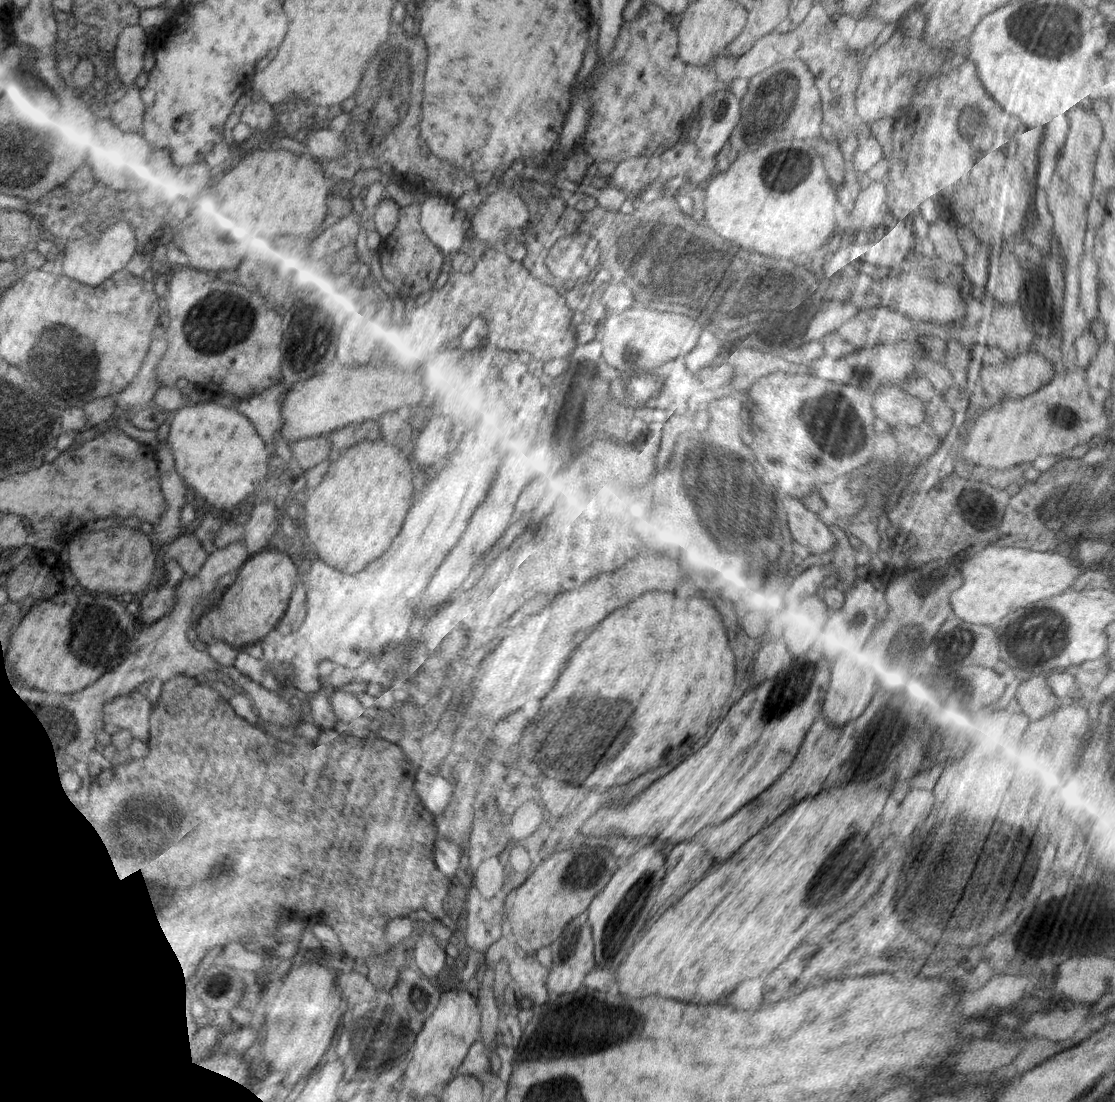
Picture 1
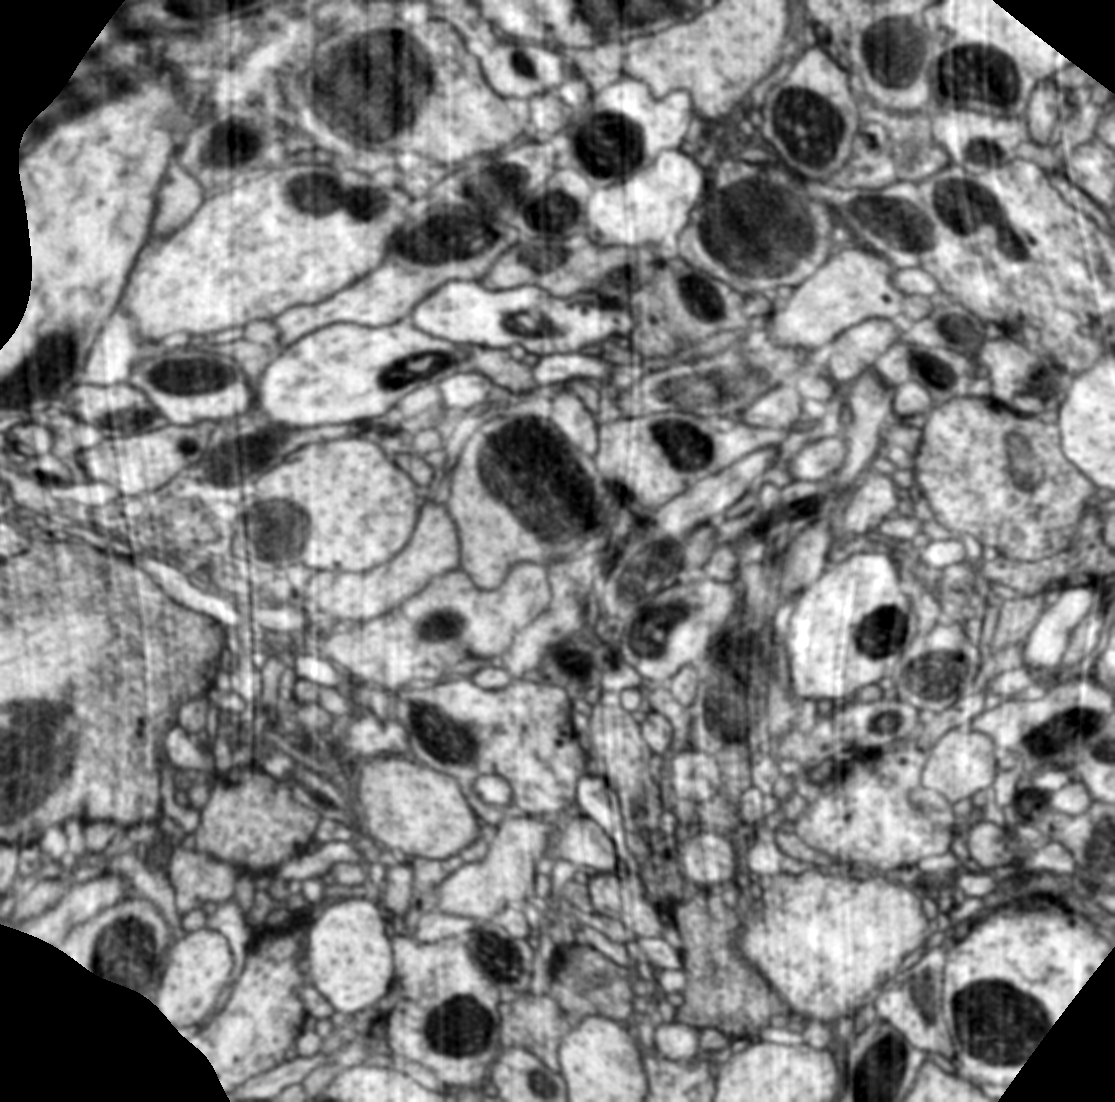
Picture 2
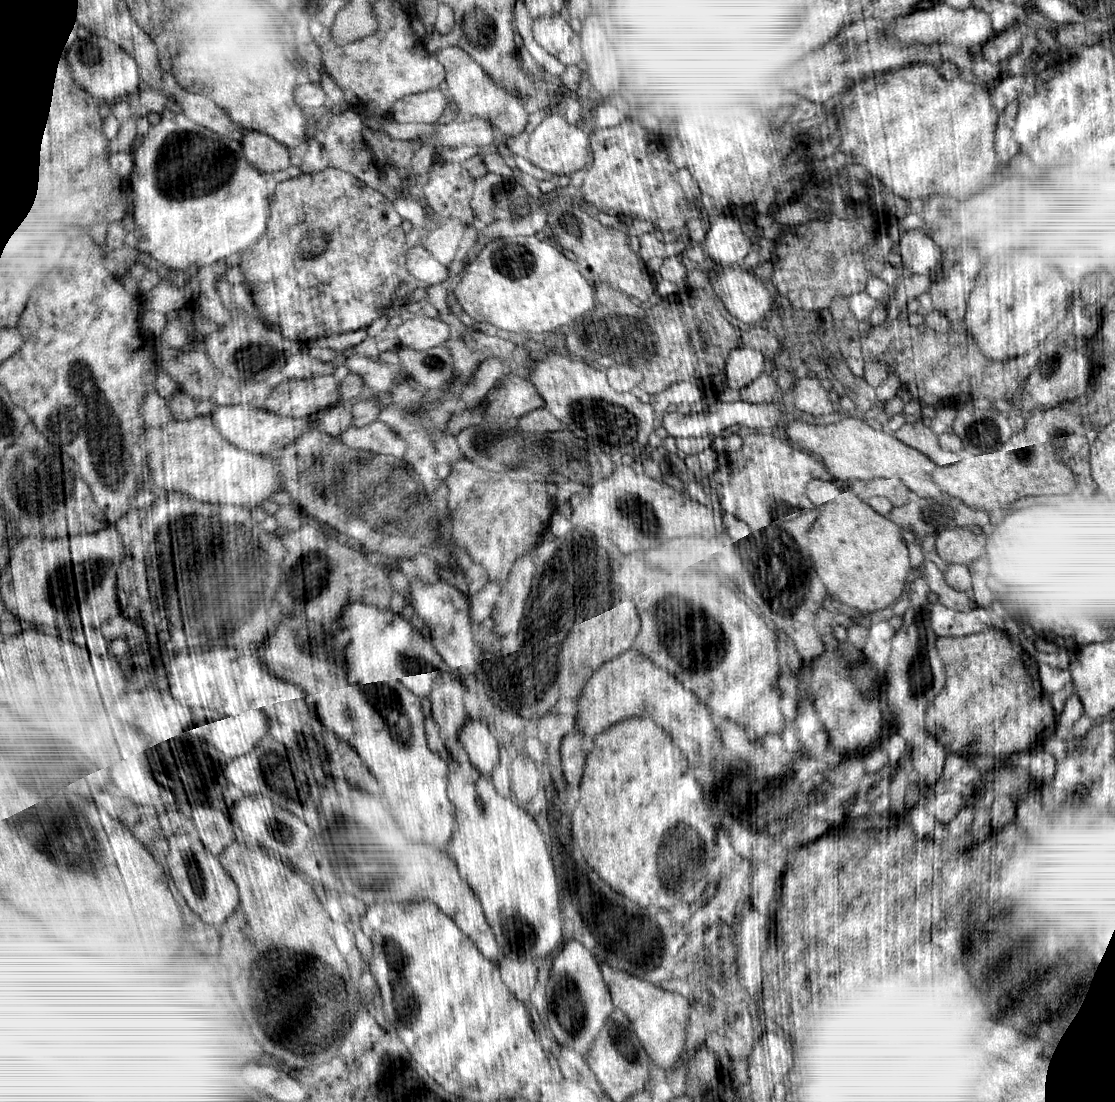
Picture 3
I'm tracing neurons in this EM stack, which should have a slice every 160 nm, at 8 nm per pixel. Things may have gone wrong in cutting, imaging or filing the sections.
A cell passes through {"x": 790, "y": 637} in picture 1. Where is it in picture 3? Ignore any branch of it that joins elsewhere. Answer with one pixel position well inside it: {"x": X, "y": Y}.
{"x": 482, "y": 751}

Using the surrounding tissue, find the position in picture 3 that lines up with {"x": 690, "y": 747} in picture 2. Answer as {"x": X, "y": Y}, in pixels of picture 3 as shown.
{"x": 678, "y": 356}

